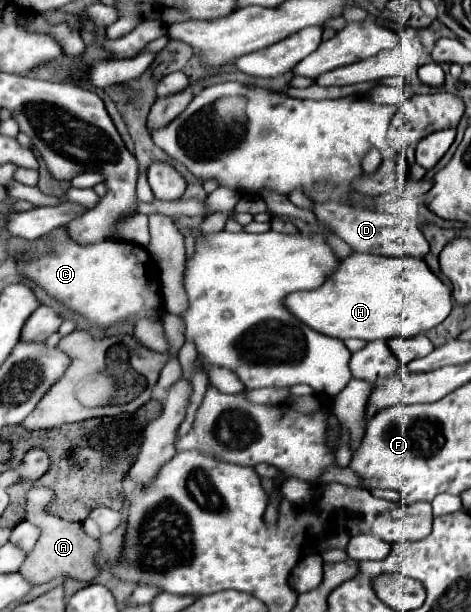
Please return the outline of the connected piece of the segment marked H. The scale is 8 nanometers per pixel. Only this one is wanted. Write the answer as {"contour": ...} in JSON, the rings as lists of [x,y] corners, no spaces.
{"contour":[[[354,252],[338,262],[334,274],[314,290],[302,290],[288,294],[282,304],[300,322],[312,330],[328,334],[338,340],[362,338],[362,340],[388,340],[394,336],[410,338],[424,334],[440,324],[450,308],[450,290],[444,286],[426,266],[422,258],[412,256],[374,256]]]}

